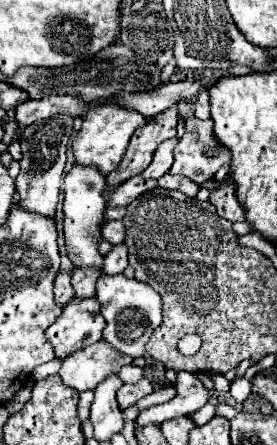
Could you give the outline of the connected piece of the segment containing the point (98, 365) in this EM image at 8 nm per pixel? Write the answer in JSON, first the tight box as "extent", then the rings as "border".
{"extent":[60,340,133,392],"border":[[[100,340],[62,362],[60,378],[66,386],[76,392],[94,390],[108,374],[118,372],[124,366],[130,366],[133,358],[116,352],[108,342]]]}

